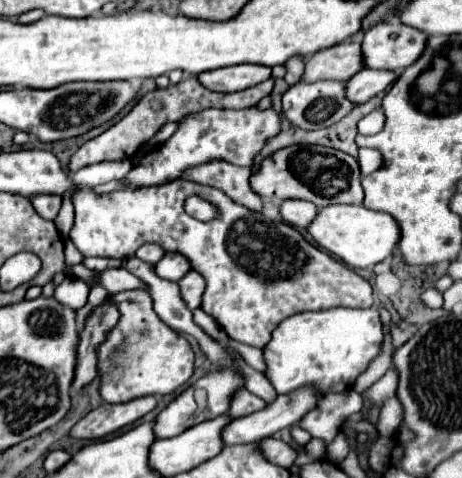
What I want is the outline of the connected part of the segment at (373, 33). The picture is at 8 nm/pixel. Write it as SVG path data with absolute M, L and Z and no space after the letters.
M399 20L377 24L365 32L365 66L379 70L403 70L425 50L427 34Z

